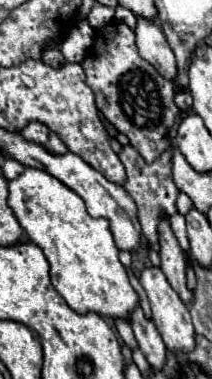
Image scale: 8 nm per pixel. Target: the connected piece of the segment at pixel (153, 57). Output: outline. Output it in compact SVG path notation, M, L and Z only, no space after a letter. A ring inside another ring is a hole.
M139 17L137 27L135 27L135 37L137 37L137 49L139 55L149 61L161 75L175 79L177 75L177 65L175 65L175 55L159 29L159 25L151 19Z

